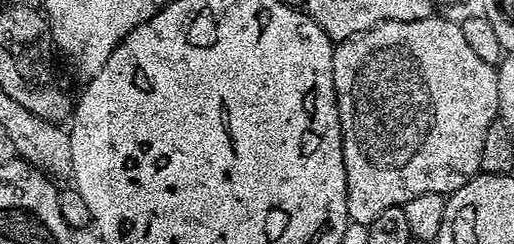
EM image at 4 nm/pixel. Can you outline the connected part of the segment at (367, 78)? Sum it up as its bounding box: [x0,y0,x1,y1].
[334,16,498,227]

